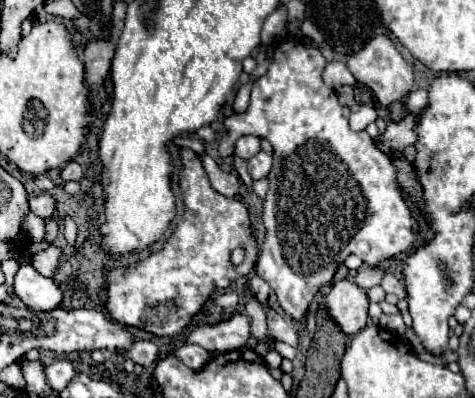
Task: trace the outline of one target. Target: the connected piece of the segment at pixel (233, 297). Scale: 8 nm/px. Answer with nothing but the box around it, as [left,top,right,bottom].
[214,291,241,309]

